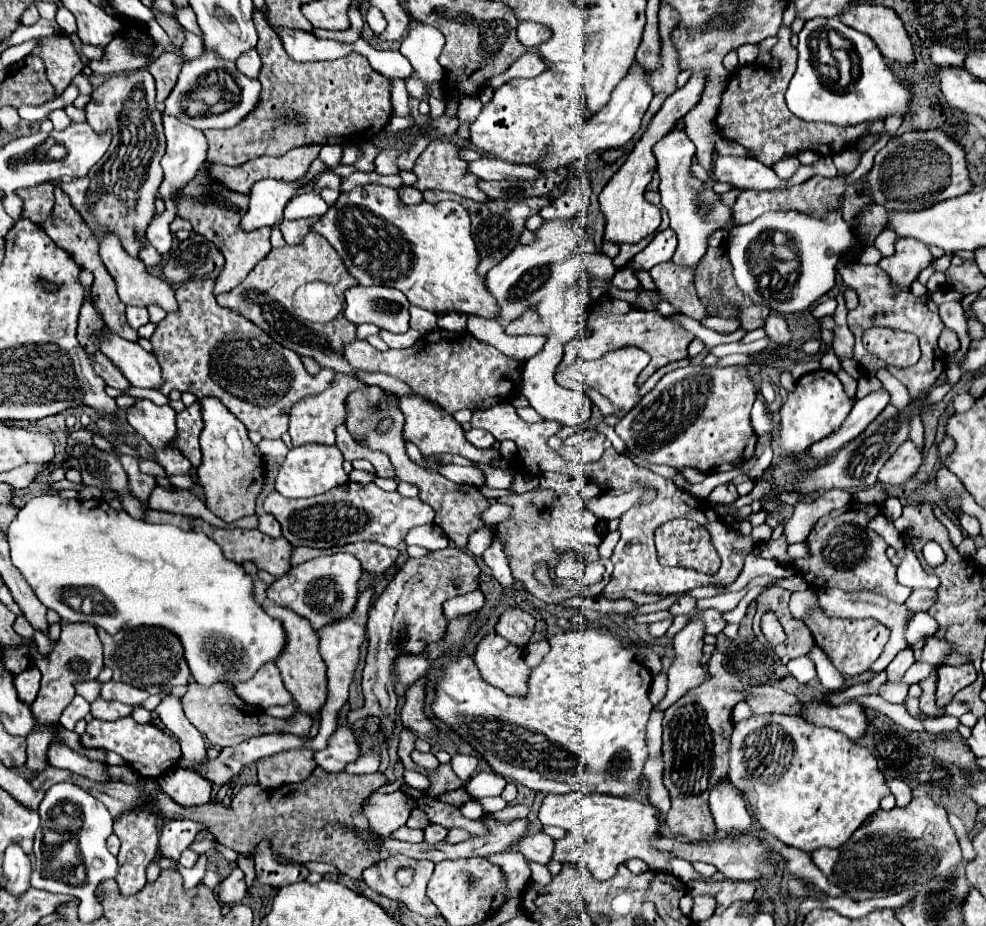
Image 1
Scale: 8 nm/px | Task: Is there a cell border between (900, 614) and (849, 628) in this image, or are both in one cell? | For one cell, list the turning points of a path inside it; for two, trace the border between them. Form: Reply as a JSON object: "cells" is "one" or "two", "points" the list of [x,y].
{"cells":"two","points":[[819,603],[826,616],[847,619],[873,618],[884,623],[890,629],[889,642],[885,645],[881,656],[873,663]]}

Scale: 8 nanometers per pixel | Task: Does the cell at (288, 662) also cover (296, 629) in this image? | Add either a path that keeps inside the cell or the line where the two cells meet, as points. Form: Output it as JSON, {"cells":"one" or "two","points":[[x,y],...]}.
{"cells":"one","points":[[294,646]]}

